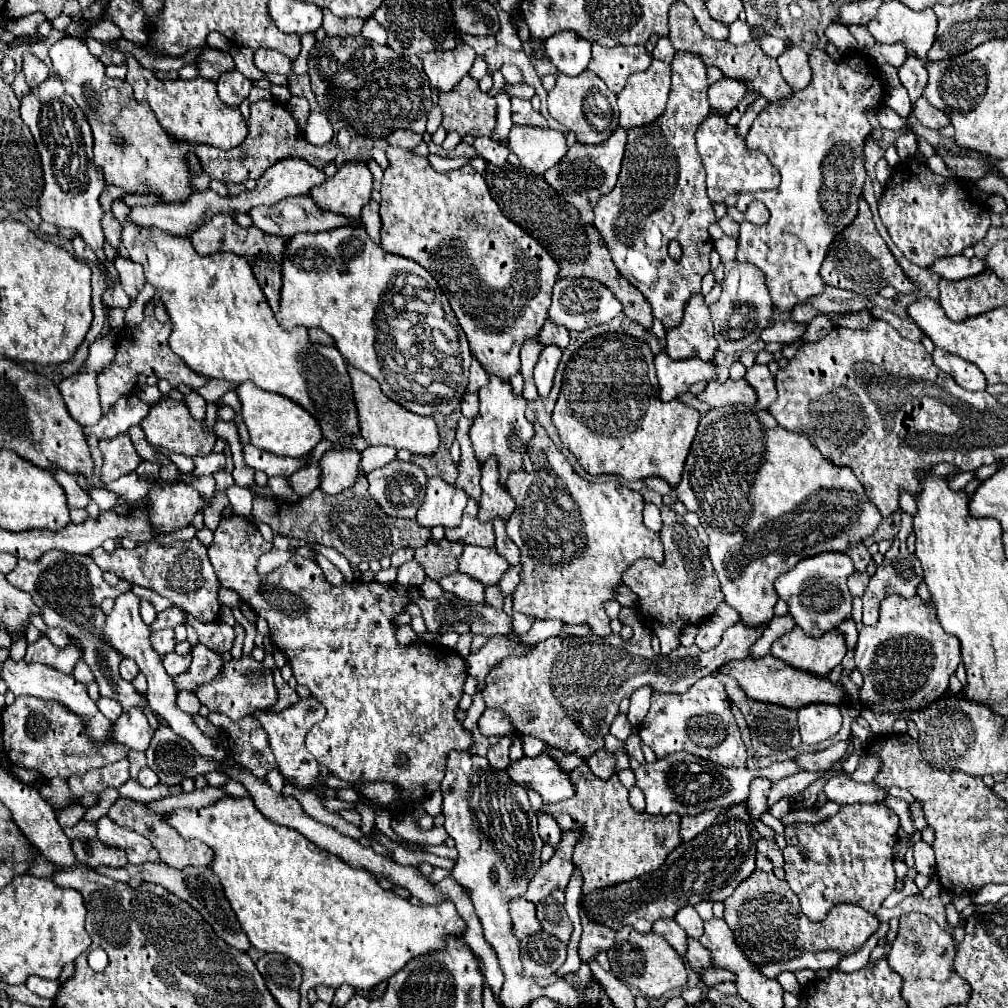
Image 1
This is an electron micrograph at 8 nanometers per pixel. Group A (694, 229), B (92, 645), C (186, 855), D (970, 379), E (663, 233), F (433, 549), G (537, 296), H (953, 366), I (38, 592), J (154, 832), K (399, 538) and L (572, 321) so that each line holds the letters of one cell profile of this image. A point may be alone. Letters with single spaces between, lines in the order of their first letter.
A E
B I
C J
D H
F
G
K
L

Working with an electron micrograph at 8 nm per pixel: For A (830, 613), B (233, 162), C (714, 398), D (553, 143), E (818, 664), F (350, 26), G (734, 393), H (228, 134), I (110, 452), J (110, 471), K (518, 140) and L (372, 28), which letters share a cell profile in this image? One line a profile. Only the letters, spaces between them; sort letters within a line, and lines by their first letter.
A
B
C G
D K
E
F
H
I J
L

